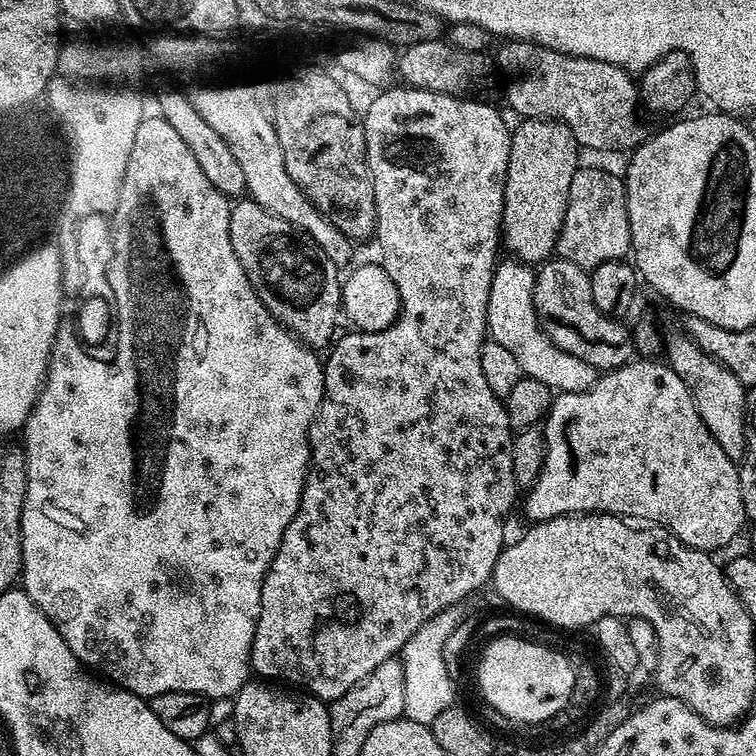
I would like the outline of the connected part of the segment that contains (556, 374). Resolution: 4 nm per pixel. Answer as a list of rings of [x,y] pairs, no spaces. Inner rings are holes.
[[[516,258],[501,259],[492,274],[490,298],[488,299],[488,331],[487,335],[498,346],[510,350],[522,366],[525,376],[538,382],[546,382],[553,393],[585,392],[594,386],[598,379],[598,369],[590,366],[590,362],[582,362],[574,354],[566,354],[558,346],[552,344],[540,325],[540,315],[534,306],[534,286],[536,272],[533,265],[525,264]]]

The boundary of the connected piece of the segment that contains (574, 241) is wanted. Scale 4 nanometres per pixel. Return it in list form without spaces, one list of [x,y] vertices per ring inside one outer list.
[[[577,168],[574,182],[570,182],[566,218],[562,222],[562,230],[556,243],[559,259],[569,260],[580,268],[591,270],[602,262],[623,260],[631,250],[628,195],[623,179],[604,168]]]

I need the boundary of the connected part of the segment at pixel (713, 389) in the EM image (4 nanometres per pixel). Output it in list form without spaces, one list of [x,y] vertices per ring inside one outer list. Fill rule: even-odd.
[[[677,330],[664,340],[665,359],[669,367],[674,369],[683,380],[683,384],[691,392],[699,417],[706,423],[710,434],[714,435],[726,456],[737,464],[743,461],[748,451],[748,399],[747,387],[738,381],[728,367],[718,362],[712,356],[702,351],[696,341],[690,339],[687,333]]]

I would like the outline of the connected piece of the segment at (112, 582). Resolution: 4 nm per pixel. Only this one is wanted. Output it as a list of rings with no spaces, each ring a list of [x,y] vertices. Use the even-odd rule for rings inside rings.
[[[159,114],[145,118],[134,136],[117,206],[110,215],[113,260],[106,277],[108,284],[126,286],[126,302],[132,302],[132,306],[140,304],[142,308],[132,310],[132,314],[138,314],[132,316],[138,320],[134,322],[134,340],[126,340],[126,352],[118,352],[113,360],[101,358],[97,364],[86,362],[85,349],[76,352],[76,364],[66,364],[60,350],[52,352],[48,359],[48,375],[44,377],[36,404],[22,429],[22,455],[28,475],[20,519],[22,591],[38,610],[42,610],[54,630],[62,634],[62,642],[70,646],[81,664],[95,670],[113,685],[145,698],[167,692],[193,692],[212,702],[227,701],[248,683],[262,582],[282,542],[282,534],[286,534],[286,526],[290,526],[300,505],[310,467],[308,431],[312,429],[324,397],[321,357],[316,357],[319,355],[313,349],[301,344],[281,326],[250,286],[234,254],[234,246],[230,246],[231,213],[229,197],[220,193],[206,178],[181,135]]]

